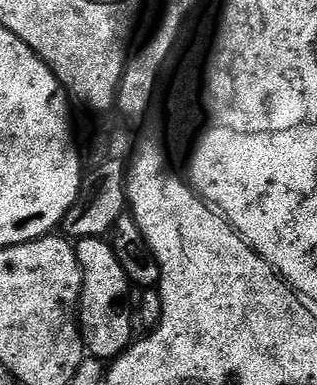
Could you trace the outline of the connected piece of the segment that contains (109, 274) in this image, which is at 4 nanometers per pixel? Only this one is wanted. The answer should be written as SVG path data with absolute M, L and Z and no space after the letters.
M82 237L75 248L83 282L79 306L81 336L86 350L96 360L109 363L134 344L135 313L129 310L129 301L125 298L131 290L131 282L123 267L119 267L119 259L115 259L112 244L105 237Z

